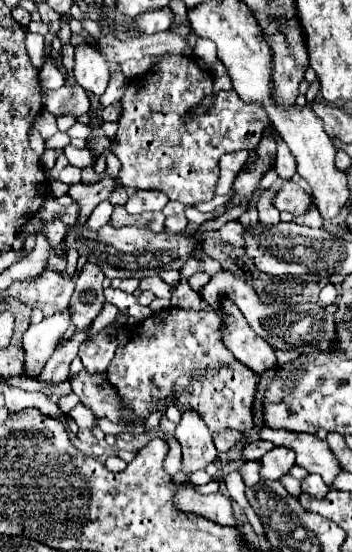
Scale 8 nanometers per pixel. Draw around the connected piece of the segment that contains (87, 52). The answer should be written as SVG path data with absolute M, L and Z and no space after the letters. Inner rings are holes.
M78 44L74 60L76 60L76 64L74 64L76 82L84 90L88 90L96 96L104 94L108 80L110 80L108 62L104 60L104 56L100 52L96 52L90 44Z

